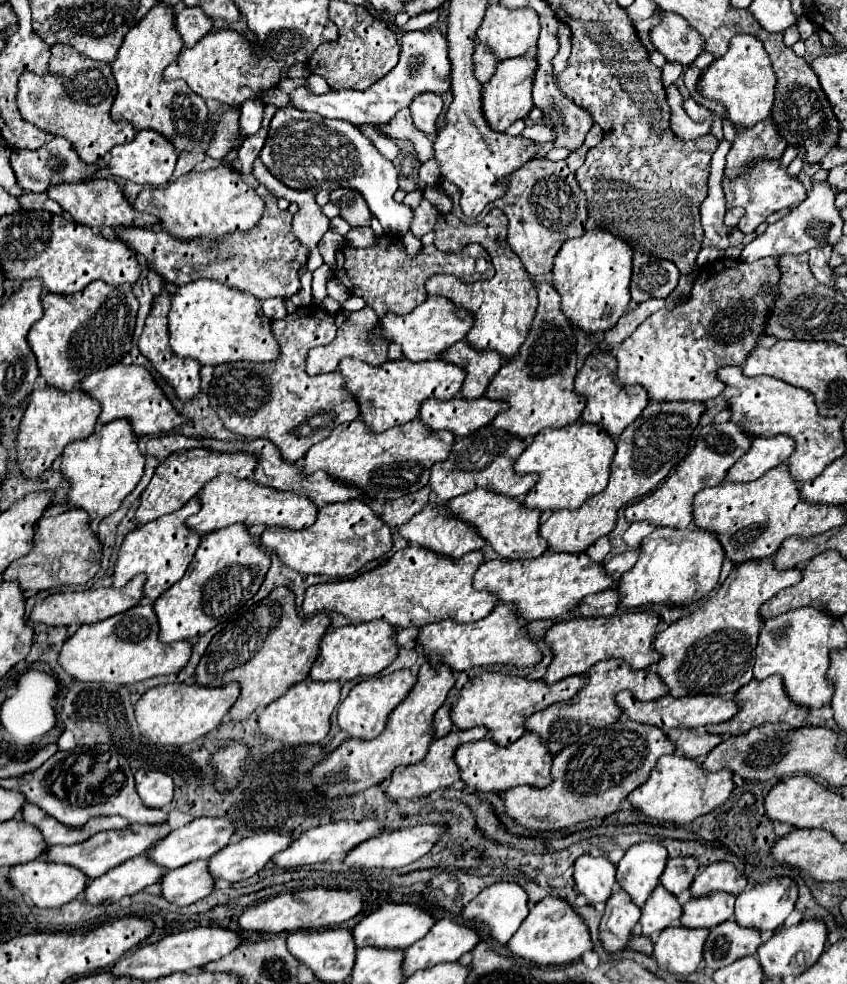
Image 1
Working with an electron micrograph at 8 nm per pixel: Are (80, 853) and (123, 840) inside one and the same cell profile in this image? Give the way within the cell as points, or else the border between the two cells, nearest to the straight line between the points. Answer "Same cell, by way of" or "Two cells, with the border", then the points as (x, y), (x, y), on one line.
Same cell, by way of (102, 854)

